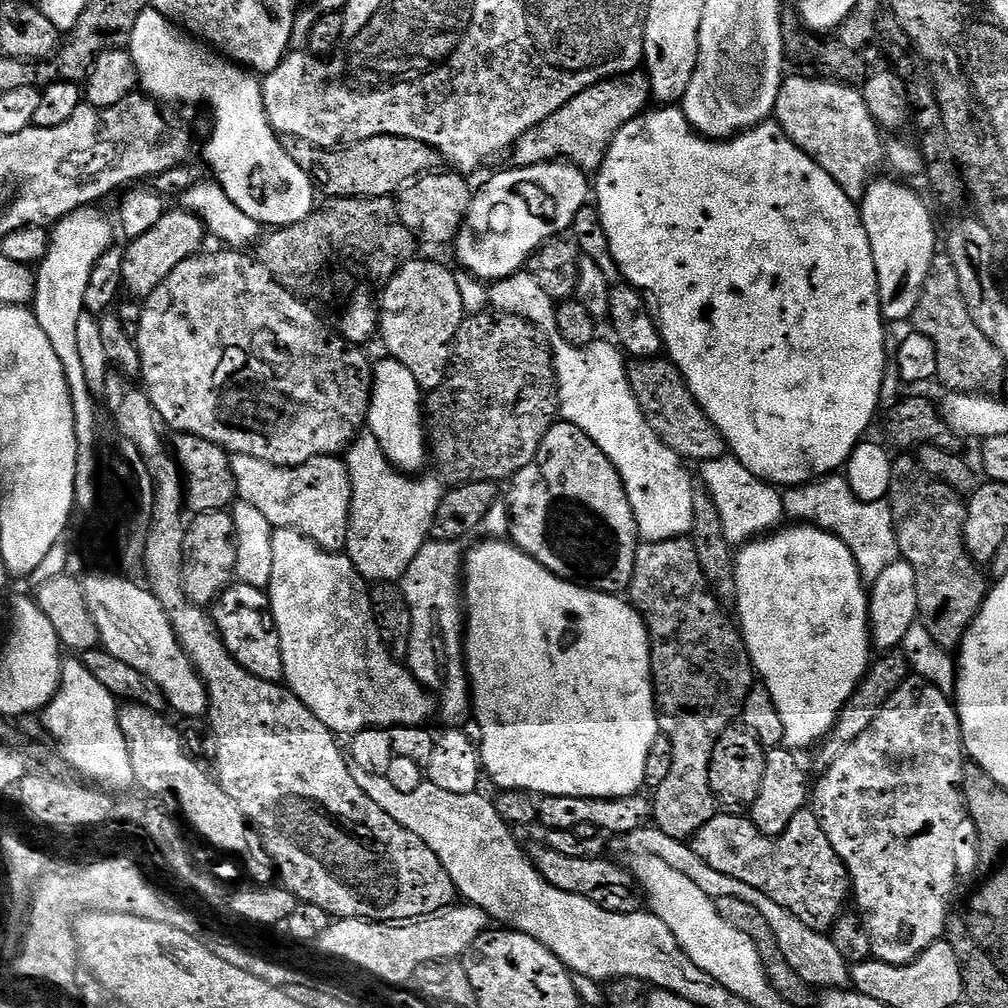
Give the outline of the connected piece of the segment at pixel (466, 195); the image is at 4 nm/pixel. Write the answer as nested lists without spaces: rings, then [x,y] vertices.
[[[437,170],[427,173],[407,185],[399,193],[398,211],[400,221],[410,231],[418,234],[421,241],[428,244],[448,244],[455,241],[460,227],[464,225],[466,214],[472,205],[473,185],[468,185],[463,175],[455,170]]]

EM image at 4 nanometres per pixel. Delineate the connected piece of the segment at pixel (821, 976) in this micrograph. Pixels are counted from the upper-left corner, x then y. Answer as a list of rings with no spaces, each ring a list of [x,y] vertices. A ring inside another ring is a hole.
[[[645,826],[623,837],[622,844],[628,854],[640,853],[662,858],[662,862],[666,862],[666,866],[672,866],[674,870],[678,870],[678,874],[686,874],[686,878],[690,878],[690,882],[694,882],[694,886],[698,886],[698,890],[702,890],[715,901],[722,898],[742,898],[742,902],[750,902],[750,906],[754,906],[754,910],[758,910],[758,914],[762,914],[762,918],[766,918],[790,970],[794,970],[798,974],[798,978],[802,978],[802,982],[806,982],[813,989],[844,990],[849,987],[850,965],[842,958],[842,954],[838,954],[831,935],[818,930],[810,930],[810,926],[806,926],[806,922],[798,922],[798,918],[794,918],[786,910],[782,910],[782,906],[778,906],[778,902],[770,902],[770,898],[766,898],[766,894],[746,886],[746,882],[738,882],[738,878],[726,878],[726,874],[718,874],[718,870],[710,870],[710,866],[706,866],[706,862],[702,862],[702,858],[698,858],[691,843],[670,838],[654,826]]]

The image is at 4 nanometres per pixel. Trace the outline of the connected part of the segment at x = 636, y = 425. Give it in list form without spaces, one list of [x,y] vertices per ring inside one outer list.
[[[527,272],[496,280],[489,287],[488,299],[496,312],[522,317],[548,337],[555,366],[559,415],[563,423],[578,426],[582,434],[590,437],[618,470],[634,510],[641,541],[662,542],[687,537],[694,522],[694,485],[684,469],[687,468],[685,461],[650,430],[650,422],[646,422],[628,381],[625,353],[615,343],[607,344],[604,338],[597,338],[584,348],[570,346],[557,332],[556,302]]]

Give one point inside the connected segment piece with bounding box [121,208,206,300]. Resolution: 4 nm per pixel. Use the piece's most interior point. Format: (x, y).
(149, 258)

